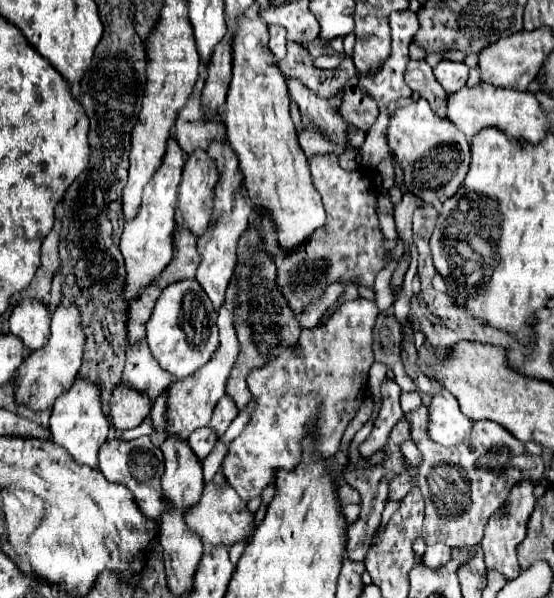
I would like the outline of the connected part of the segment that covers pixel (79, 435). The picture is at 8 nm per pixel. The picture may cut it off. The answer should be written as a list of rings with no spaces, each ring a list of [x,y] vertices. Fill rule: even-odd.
[[[79,378],[69,392],[61,394],[53,404],[49,430],[51,430],[53,442],[63,446],[73,456],[73,460],[97,470],[99,468],[97,454],[99,454],[99,448],[107,442],[107,434],[109,434],[109,422],[101,412],[97,384]]]

